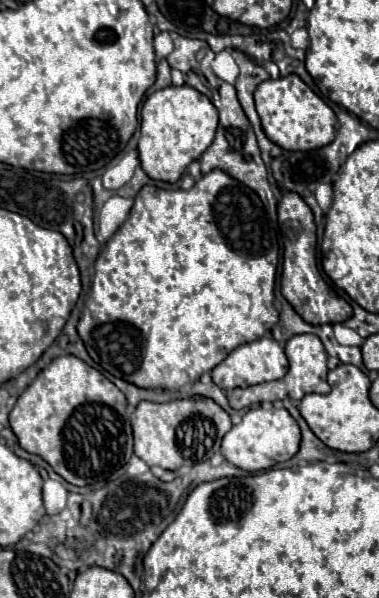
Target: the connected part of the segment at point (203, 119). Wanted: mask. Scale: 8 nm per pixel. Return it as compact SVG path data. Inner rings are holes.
M169 86L147 96L141 108L139 160L145 174L153 180L175 184L185 168L197 160L213 142L217 130L217 110L209 98L195 88Z

